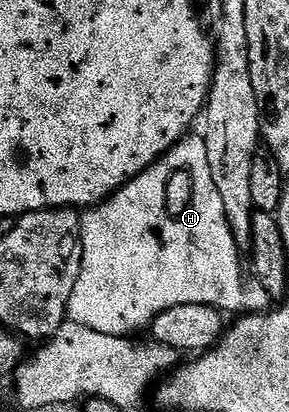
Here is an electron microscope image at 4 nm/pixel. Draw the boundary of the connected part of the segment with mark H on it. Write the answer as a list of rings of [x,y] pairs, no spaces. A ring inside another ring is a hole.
[[[202,137],[182,138],[171,151],[161,155],[132,182],[125,183],[106,202],[90,207],[81,221],[83,263],[67,305],[70,321],[85,324],[93,332],[131,336],[146,331],[161,312],[181,304],[205,304],[220,312],[242,304],[245,266],[239,263],[241,251],[233,240],[229,220],[225,220],[221,196],[213,185],[213,172],[209,172],[209,156]]]

